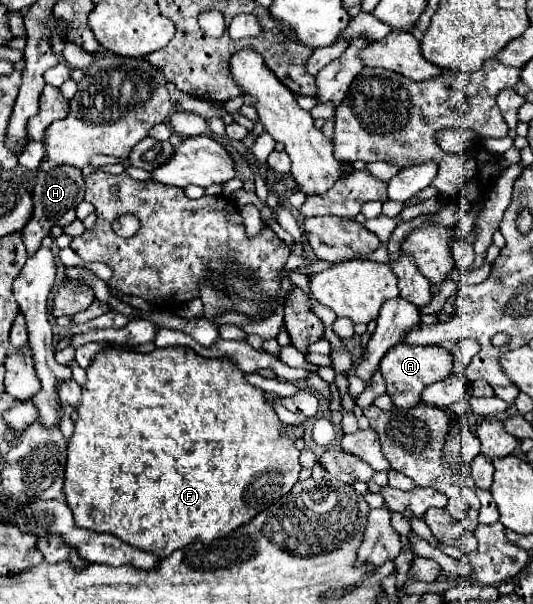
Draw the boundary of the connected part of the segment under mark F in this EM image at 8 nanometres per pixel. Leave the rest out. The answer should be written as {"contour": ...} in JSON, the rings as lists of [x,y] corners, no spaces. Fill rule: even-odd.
{"contour":[[[187,346],[155,348],[155,350],[145,352],[145,354],[143,354],[143,352],[113,350],[113,348],[111,348],[111,350],[105,350],[105,352],[97,354],[95,360],[91,362],[91,366],[87,368],[87,382],[85,382],[85,386],[81,388],[81,402],[79,402],[79,406],[77,406],[77,414],[79,414],[79,418],[77,418],[77,422],[75,422],[75,432],[73,432],[73,436],[71,436],[71,440],[69,440],[69,448],[67,448],[67,468],[65,468],[65,486],[63,486],[63,494],[65,494],[67,504],[69,504],[69,508],[71,508],[73,516],[75,516],[75,524],[77,524],[79,528],[91,528],[91,530],[101,532],[101,534],[113,534],[113,536],[121,538],[123,542],[127,542],[129,546],[139,548],[139,550],[145,550],[145,552],[151,552],[151,554],[155,554],[155,556],[159,556],[159,558],[165,558],[165,556],[169,556],[171,552],[175,552],[177,548],[189,546],[191,542],[211,544],[211,542],[217,540],[217,538],[225,538],[227,534],[231,534],[233,530],[237,530],[239,526],[243,526],[245,522],[249,522],[251,518],[255,518],[263,508],[267,508],[269,504],[273,504],[275,500],[279,500],[281,496],[285,496],[285,494],[291,490],[291,486],[299,480],[299,472],[301,472],[299,454],[301,454],[301,452],[295,448],[293,440],[285,440],[285,438],[279,436],[279,426],[281,426],[281,422],[279,422],[277,414],[273,412],[273,408],[269,408],[269,404],[267,404],[267,400],[265,400],[265,396],[263,396],[263,390],[251,386],[251,384],[243,378],[243,372],[237,370],[237,368],[235,368],[233,364],[229,364],[227,360],[223,360],[223,358],[219,358],[219,360],[203,358],[203,356],[195,354],[195,352],[193,352],[191,348],[187,348]]]}

